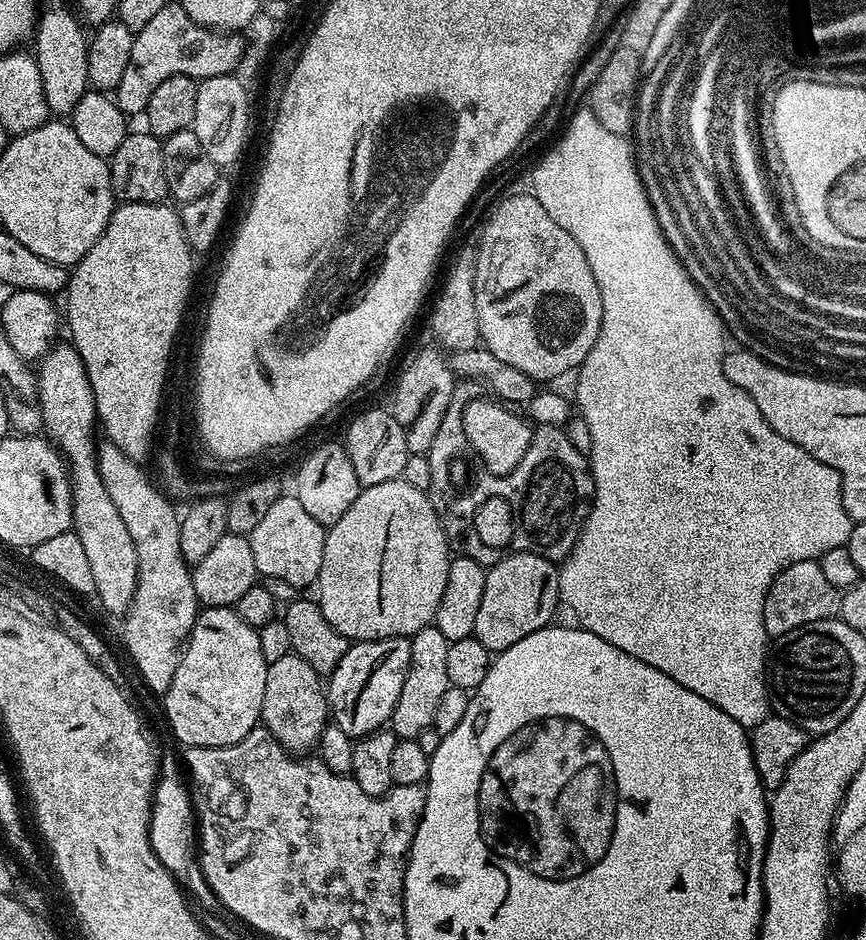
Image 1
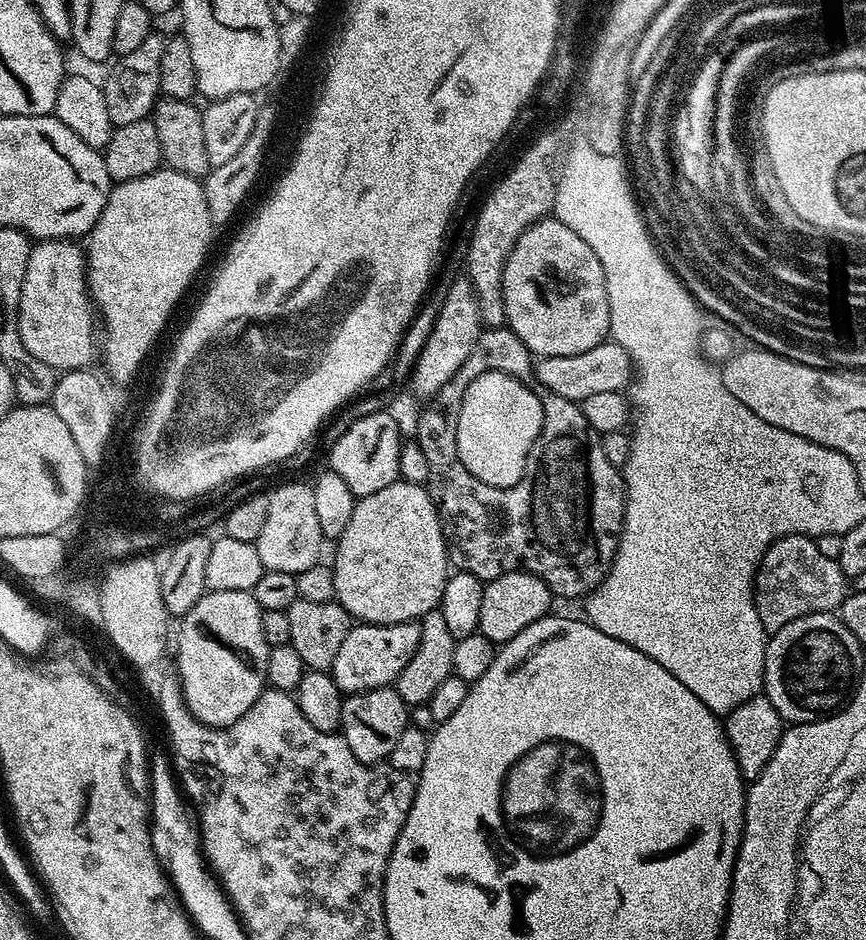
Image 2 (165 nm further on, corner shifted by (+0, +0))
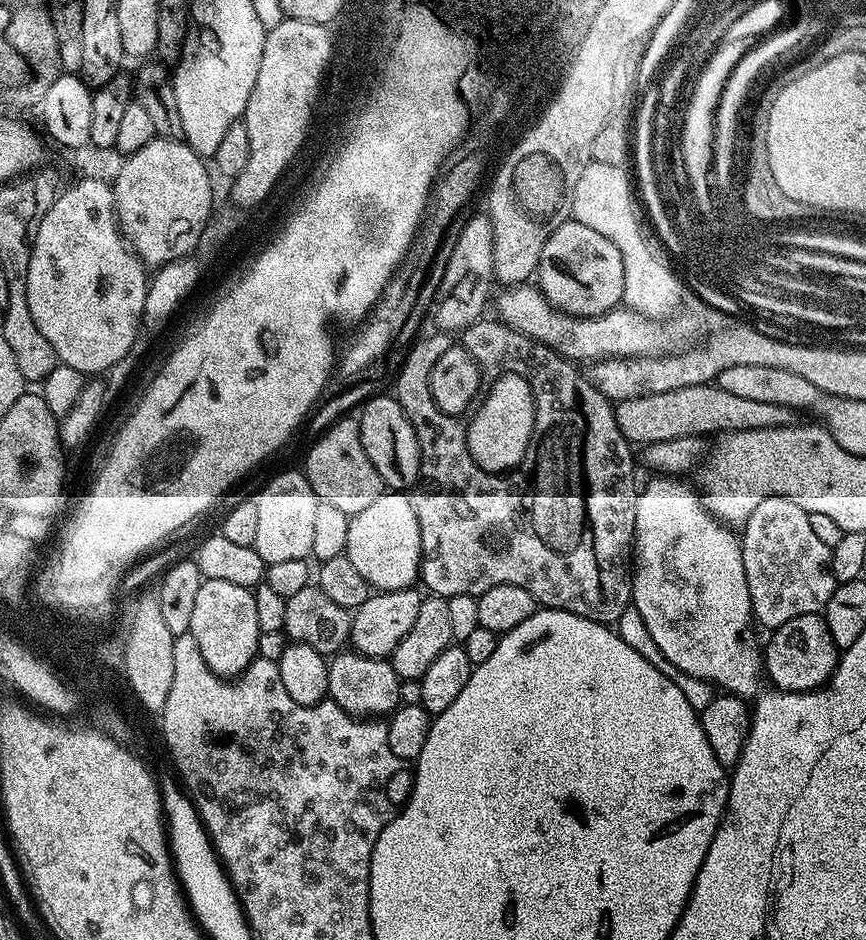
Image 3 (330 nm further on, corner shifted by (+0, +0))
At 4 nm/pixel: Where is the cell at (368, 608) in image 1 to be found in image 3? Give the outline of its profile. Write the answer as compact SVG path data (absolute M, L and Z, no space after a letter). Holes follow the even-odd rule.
M385 490L374 503L366 506L366 510L362 510L362 514L351 517L344 551L350 562L354 562L358 574L366 578L369 589L393 592L413 587L420 575L424 551L411 495L404 490Z

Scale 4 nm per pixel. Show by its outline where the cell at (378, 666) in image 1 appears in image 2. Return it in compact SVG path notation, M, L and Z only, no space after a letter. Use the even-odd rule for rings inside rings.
M416 622L401 624L365 624L357 623L346 634L346 642L335 656L330 669L332 681L339 686L341 693L365 692L375 688L386 688L395 685L398 674L414 658L414 650L418 650L420 626Z

